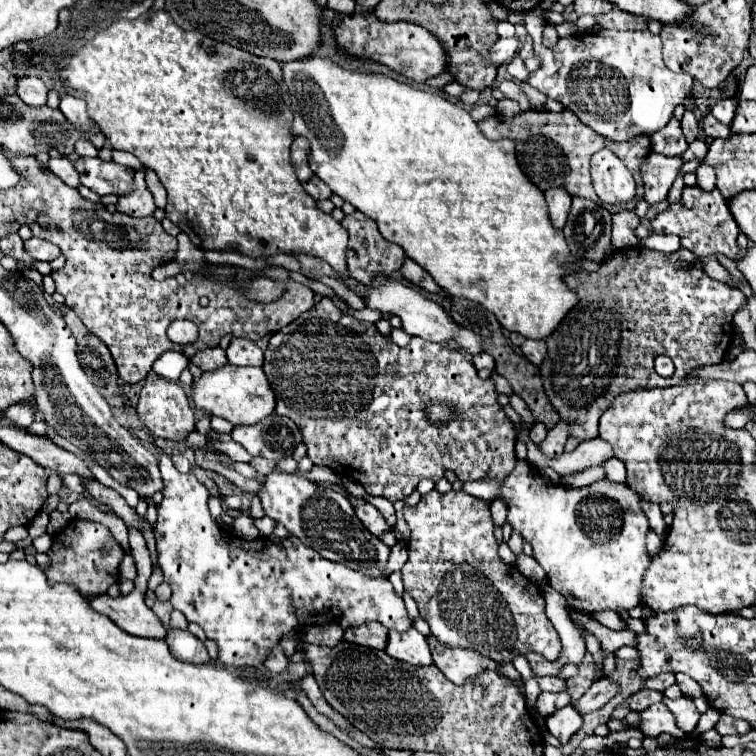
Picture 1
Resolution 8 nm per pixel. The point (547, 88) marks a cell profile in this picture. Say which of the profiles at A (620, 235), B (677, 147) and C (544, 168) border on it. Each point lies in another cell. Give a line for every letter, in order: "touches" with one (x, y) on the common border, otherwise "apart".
A: apart
B: touches (660, 128)
C: touches (598, 132)

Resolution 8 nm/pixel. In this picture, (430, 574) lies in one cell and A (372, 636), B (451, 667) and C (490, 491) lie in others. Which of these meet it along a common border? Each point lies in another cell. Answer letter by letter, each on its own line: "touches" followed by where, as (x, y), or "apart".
A: apart
B: touches (465, 647)
C: touches (474, 496)

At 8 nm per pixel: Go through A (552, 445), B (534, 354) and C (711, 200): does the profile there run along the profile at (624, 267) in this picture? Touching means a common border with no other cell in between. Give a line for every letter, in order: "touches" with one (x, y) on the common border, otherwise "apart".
A: touches (568, 431)
B: touches (546, 351)
C: touches (690, 251)

